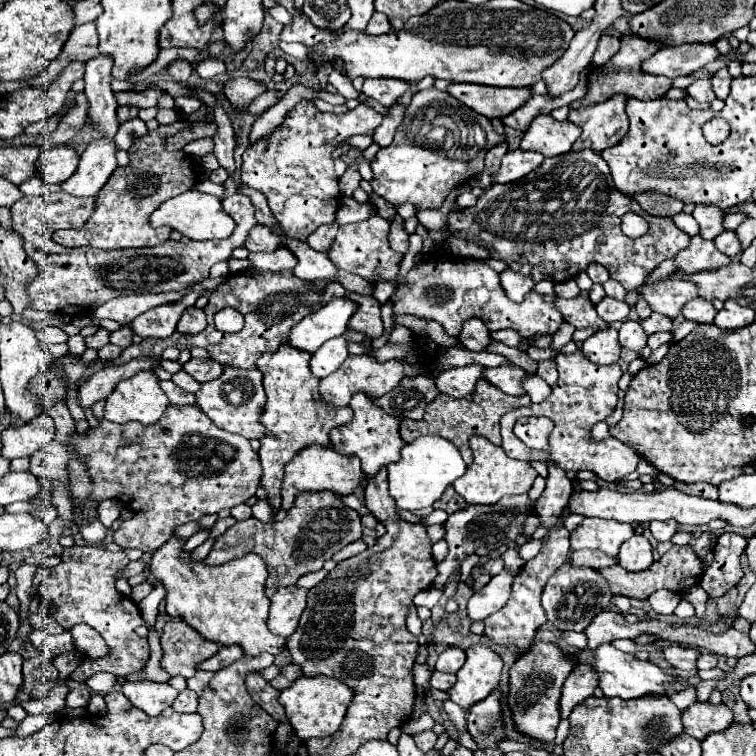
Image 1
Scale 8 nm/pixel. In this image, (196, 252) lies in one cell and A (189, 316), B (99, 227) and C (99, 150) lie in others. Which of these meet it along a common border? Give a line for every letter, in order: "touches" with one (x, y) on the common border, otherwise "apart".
A: apart
B: touches (97, 247)
C: touches (78, 196)

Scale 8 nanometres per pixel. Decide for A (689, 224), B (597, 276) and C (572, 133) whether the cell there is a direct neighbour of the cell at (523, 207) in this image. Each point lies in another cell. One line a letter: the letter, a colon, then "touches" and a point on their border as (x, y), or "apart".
A: touches (680, 228)
B: touches (600, 264)
C: touches (557, 154)

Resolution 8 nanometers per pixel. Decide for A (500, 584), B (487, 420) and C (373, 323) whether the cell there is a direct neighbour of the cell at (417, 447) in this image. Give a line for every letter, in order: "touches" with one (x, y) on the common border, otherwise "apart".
A: apart
B: touches (442, 438)
C: apart

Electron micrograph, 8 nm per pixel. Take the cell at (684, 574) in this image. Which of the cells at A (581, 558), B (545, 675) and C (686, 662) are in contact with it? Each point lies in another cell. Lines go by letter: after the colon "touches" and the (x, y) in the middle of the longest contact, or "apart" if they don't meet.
A: touches (607, 566)
B: apart
C: apart

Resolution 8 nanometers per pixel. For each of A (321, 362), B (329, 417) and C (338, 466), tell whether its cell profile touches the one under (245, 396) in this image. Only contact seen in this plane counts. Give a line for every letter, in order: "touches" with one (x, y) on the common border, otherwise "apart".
A: apart
B: touches (264, 403)
C: apart

